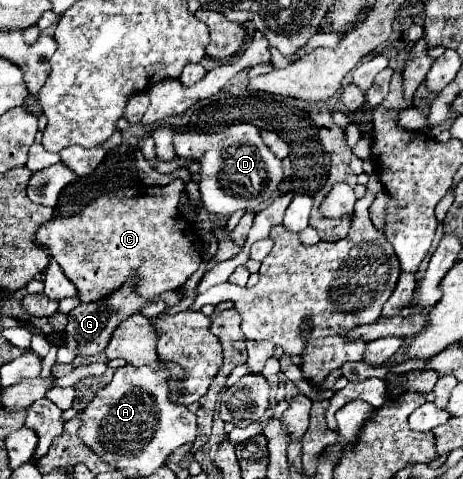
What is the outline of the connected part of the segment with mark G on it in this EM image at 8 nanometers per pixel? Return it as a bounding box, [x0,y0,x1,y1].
[66,280,146,356]

